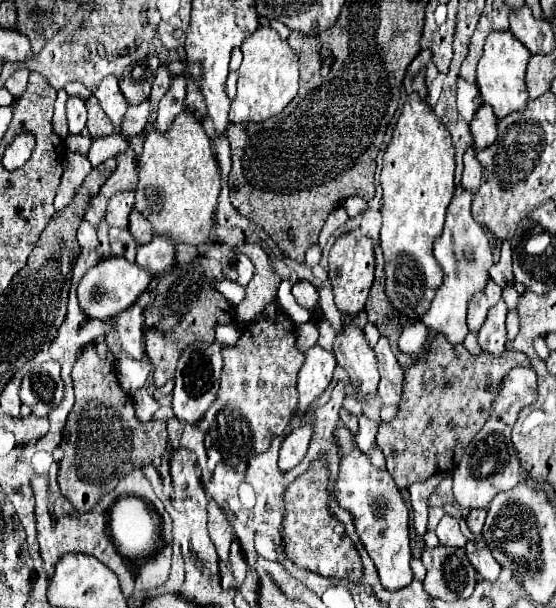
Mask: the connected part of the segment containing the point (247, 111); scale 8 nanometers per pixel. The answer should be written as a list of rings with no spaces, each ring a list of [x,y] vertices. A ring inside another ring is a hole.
[[[259,26],[251,36],[247,36],[245,42],[241,44],[241,52],[243,52],[243,62],[237,70],[239,74],[237,96],[231,102],[229,120],[231,122],[263,122],[279,114],[295,98],[299,90],[299,58],[293,52],[293,48],[287,44],[287,40],[281,40],[281,36],[271,26]]]

